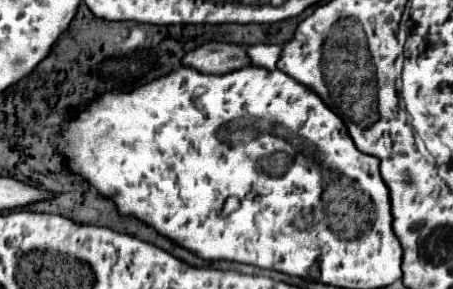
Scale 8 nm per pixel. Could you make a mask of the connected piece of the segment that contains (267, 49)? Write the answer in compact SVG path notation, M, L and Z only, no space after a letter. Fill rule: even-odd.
M253 44L247 50L249 56L249 66L261 66L265 70L275 70L277 60L281 56L281 46L279 44Z

